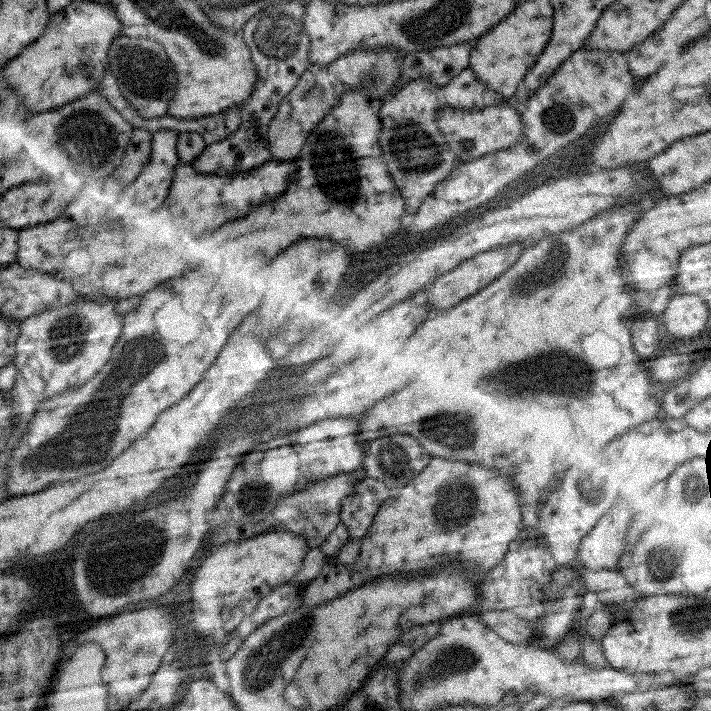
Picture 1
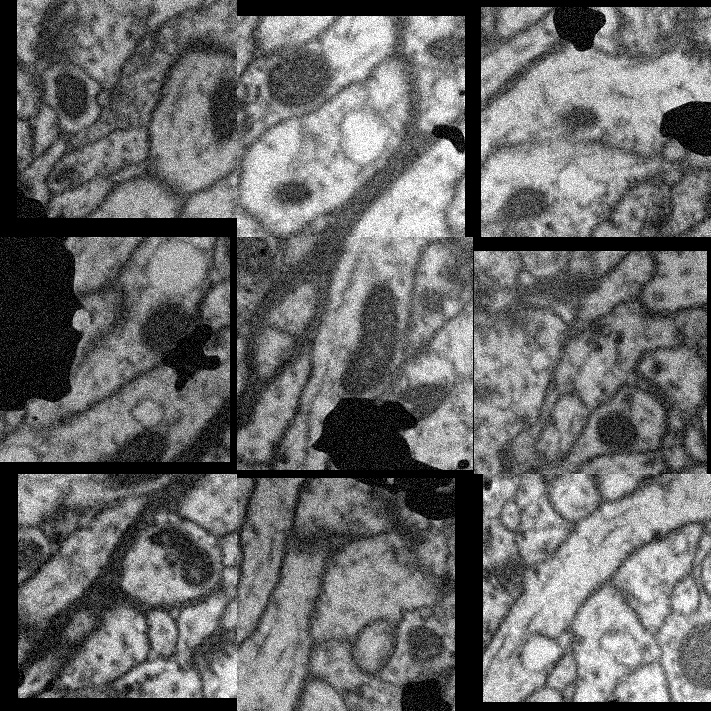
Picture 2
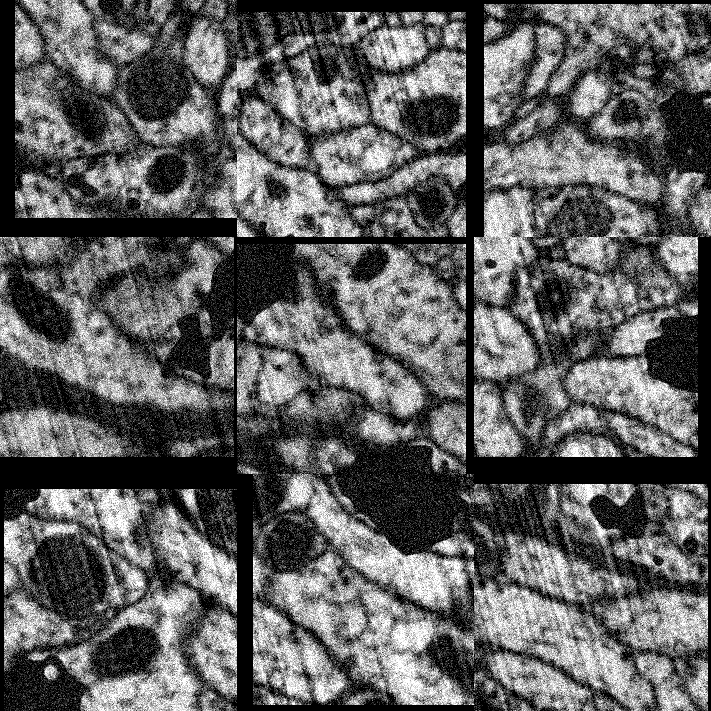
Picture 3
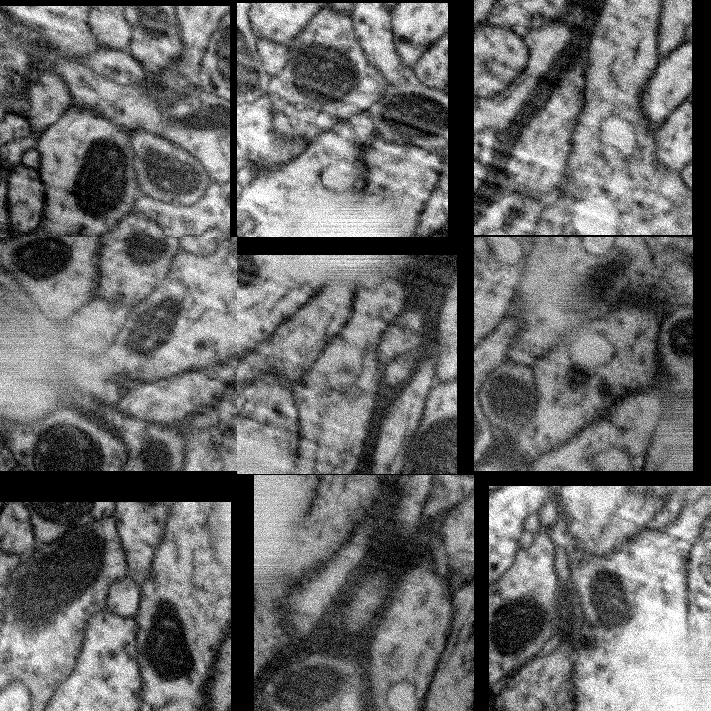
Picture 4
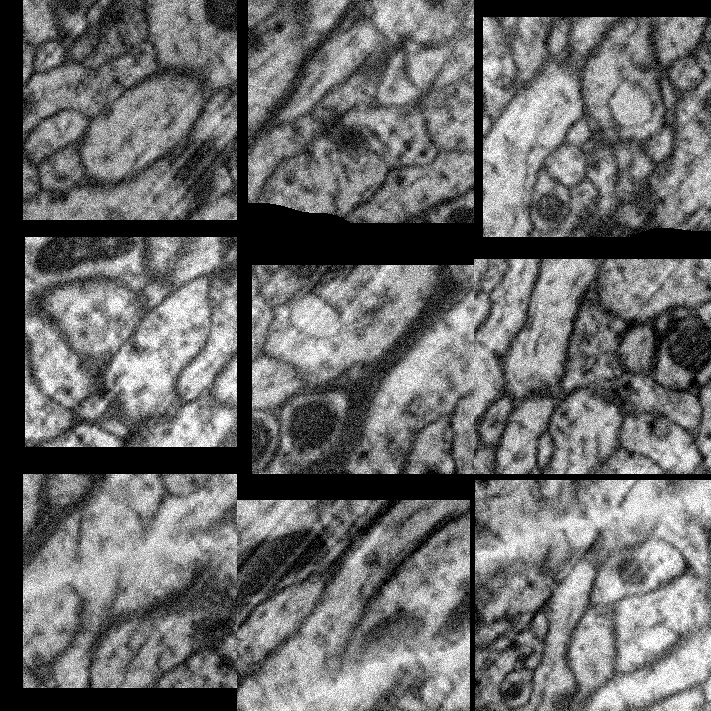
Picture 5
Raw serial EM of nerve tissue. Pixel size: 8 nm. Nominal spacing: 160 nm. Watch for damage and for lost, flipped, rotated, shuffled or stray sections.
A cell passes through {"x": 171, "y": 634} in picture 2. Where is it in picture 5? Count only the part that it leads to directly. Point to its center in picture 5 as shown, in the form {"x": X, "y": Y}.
{"x": 396, "y": 90}

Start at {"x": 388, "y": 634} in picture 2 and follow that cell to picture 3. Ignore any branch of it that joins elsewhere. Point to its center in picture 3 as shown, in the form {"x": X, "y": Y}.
{"x": 598, "y": 249}

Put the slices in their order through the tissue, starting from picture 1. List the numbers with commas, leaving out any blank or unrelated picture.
1, 4, 3, 5, 2

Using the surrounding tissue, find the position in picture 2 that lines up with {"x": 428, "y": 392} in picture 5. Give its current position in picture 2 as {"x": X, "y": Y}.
{"x": 416, "y": 223}

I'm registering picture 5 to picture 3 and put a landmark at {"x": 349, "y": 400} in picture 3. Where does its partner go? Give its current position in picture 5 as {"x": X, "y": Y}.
{"x": 134, "y": 526}

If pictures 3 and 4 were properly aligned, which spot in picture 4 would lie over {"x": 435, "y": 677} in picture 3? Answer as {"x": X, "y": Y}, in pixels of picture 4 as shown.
{"x": 666, "y": 275}

